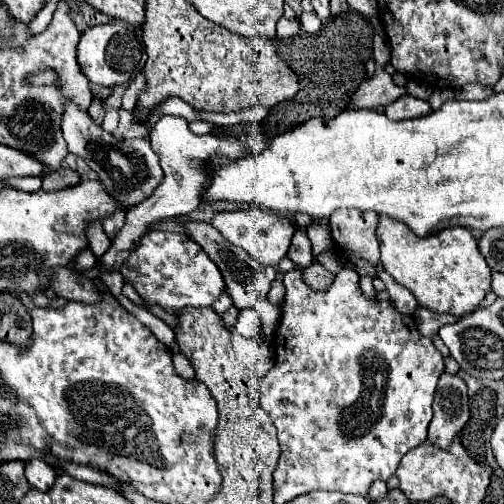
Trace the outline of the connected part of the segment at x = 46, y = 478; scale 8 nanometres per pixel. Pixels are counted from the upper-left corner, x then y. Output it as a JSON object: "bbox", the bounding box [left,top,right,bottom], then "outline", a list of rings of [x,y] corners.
{"bbox":[24,459,56,491],"outline":[[[42,459],[28,461],[24,475],[26,475],[30,487],[38,489],[38,491],[48,491],[54,485],[54,479],[56,479],[56,471]]]}

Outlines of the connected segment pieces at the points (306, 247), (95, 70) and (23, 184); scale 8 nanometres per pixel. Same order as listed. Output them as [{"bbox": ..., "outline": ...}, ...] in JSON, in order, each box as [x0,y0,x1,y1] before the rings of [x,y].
[{"bbox":[288,231,314,267],"outline":[[[296,231],[296,235],[292,237],[292,243],[290,243],[290,249],[288,249],[288,257],[300,267],[308,267],[314,263],[312,243],[306,237],[306,231]]]},{"bbox":[78,23,146,87],"outline":[[[106,23],[86,29],[80,35],[78,43],[78,63],[82,67],[82,73],[90,79],[94,85],[104,87],[116,87],[128,83],[136,73],[142,71],[146,63],[146,47],[140,35],[136,35],[132,29],[124,27],[122,23]]]},{"bbox":[6,177,40,191],"outline":[[[12,177],[12,179],[6,179],[6,183],[10,183],[12,187],[16,189],[24,189],[24,191],[36,191],[40,189],[40,177]]]}]

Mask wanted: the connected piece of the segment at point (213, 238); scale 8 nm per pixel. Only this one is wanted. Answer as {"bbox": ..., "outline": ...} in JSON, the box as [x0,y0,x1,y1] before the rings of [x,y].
{"bbox":[176,217,281,339],"outline":[[[176,217],[176,219],[186,229],[186,235],[190,239],[194,239],[194,243],[198,243],[202,247],[202,251],[206,251],[206,255],[216,263],[216,267],[220,269],[220,273],[224,277],[226,291],[232,297],[234,305],[239,309],[254,309],[261,317],[265,336],[268,339],[272,339],[279,325],[281,314],[280,308],[266,299],[266,293],[270,291],[270,285],[276,279],[278,271],[274,267],[266,267],[266,265],[258,263],[256,259],[250,259],[248,251],[242,251],[242,247],[236,247],[230,241],[226,241],[222,237],[222,233],[218,229],[214,229],[210,223],[204,223],[204,221],[184,221],[180,217]]]}

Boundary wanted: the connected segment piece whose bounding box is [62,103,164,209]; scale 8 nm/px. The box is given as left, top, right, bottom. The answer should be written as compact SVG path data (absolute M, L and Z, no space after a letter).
M74 103L66 105L62 133L68 143L68 151L82 157L96 171L108 195L112 195L122 209L142 203L162 183L164 173L158 165L158 155L150 147L150 139L116 139L114 135L102 131L102 127L96 125L88 113L78 111Z

